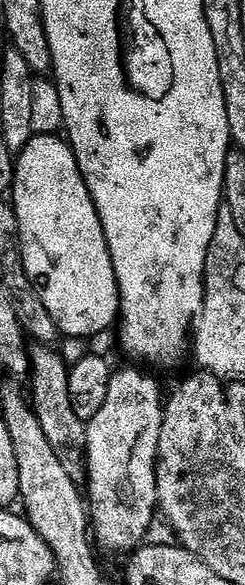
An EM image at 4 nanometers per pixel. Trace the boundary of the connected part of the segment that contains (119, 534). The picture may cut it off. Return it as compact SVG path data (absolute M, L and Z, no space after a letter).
M131 366L135 368L123 368L112 371L111 381L109 382L109 390L107 397L101 405L97 414L86 421L87 426L87 483L85 485L86 495L89 497L89 520L93 525L93 536L97 541L100 549L108 548L111 552L123 552L122 554L130 554L140 547L148 539L147 531L151 528L155 516L157 520L157 509L159 506L159 495L157 494L157 474L155 466L159 463L159 443L161 442L161 426L163 425L163 409L165 407L165 392L163 396L163 388L150 376L147 371L139 366Z

